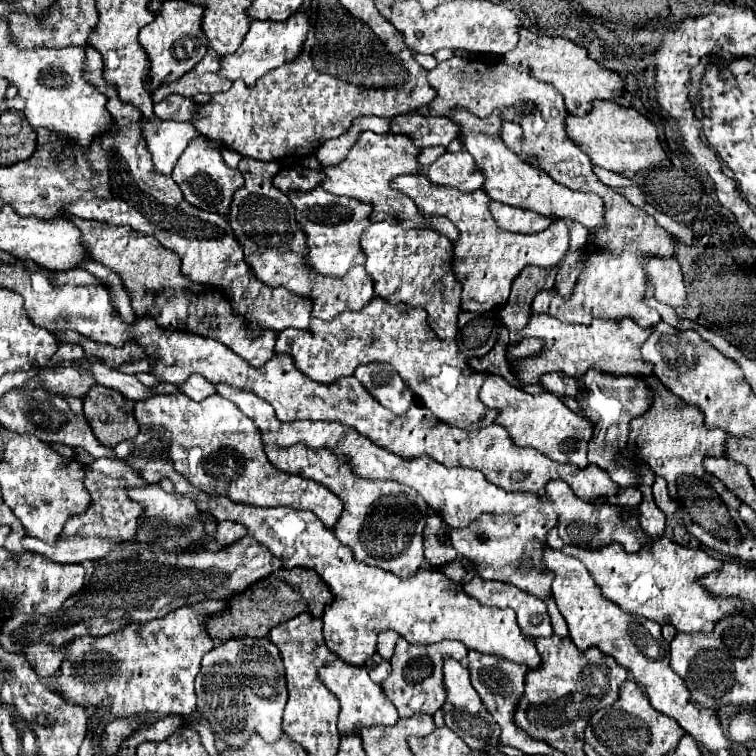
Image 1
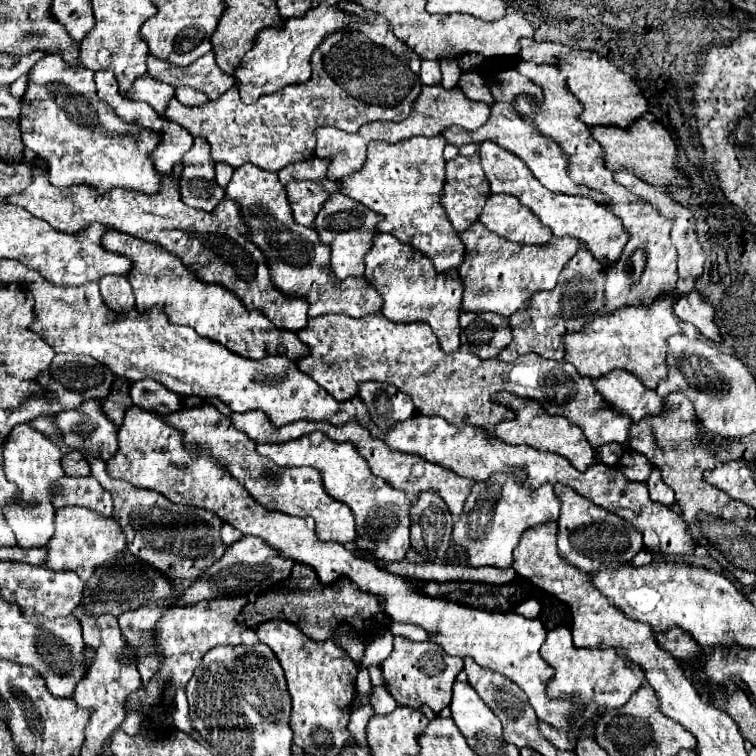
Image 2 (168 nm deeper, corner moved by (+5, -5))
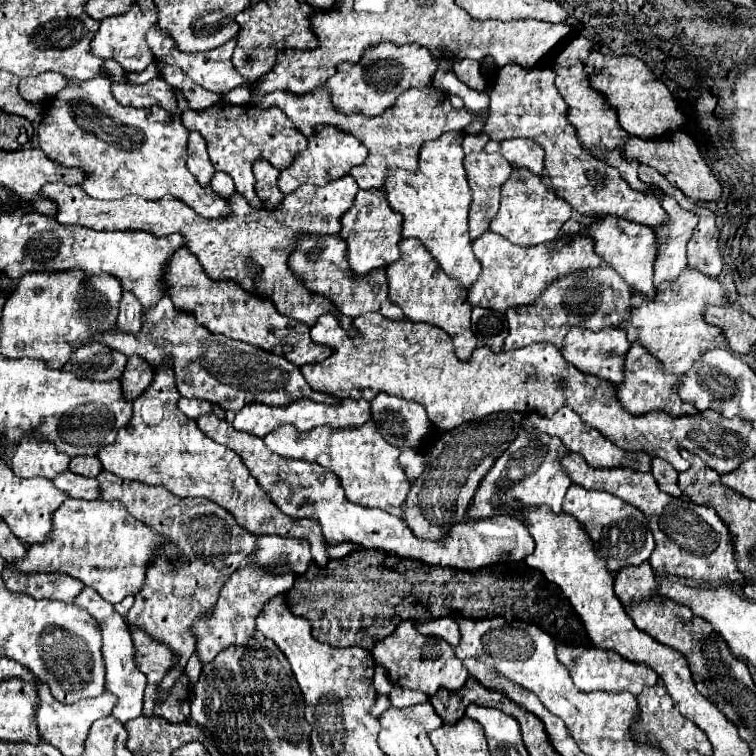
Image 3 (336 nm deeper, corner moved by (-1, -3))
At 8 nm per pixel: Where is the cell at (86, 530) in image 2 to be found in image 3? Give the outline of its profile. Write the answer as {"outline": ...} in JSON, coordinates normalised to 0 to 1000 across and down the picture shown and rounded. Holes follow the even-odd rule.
{"outline":[[[91,659],[70,679],[70,714],[41,720],[28,741],[9,743],[9,749],[33,759],[67,754],[91,759],[123,775],[142,796],[155,799],[192,775],[194,754],[205,746],[205,735],[218,735],[226,751],[242,746],[237,722],[173,683],[163,664]]]}

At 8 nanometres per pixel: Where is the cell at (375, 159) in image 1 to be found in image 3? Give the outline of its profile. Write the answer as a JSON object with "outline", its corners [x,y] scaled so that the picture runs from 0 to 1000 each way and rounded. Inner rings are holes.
{"outline":[[[594,175],[573,188],[562,188],[562,193],[557,193],[557,230],[525,225],[504,251],[512,254],[517,275],[533,283],[533,315],[554,315],[562,320],[586,360],[620,384],[636,362],[636,349],[626,336],[626,317],[618,299],[623,249],[612,222],[615,201],[610,185],[610,175]]]}

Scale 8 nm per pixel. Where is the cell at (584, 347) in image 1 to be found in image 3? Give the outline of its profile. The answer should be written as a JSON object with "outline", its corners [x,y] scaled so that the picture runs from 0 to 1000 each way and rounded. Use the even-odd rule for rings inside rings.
{"outline":[[[906,354],[896,370],[877,373],[864,399],[851,399],[843,410],[837,410],[837,426],[821,429],[829,437],[832,452],[848,452],[864,471],[869,471],[880,489],[901,497],[906,495],[927,471],[930,471],[930,452],[946,452],[956,439],[948,431],[933,426],[930,413],[935,405],[956,405],[970,402],[951,370],[927,362],[925,357]]]}

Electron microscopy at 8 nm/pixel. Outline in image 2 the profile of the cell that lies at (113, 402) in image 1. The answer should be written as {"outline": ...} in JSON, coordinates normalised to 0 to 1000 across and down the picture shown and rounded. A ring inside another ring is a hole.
{"outline":[[[152,500],[152,508],[147,513],[147,521],[142,526],[131,529],[131,537],[134,537],[136,548],[152,563],[160,563],[163,561],[163,550],[165,550],[165,540],[176,537],[176,532],[171,526],[171,503]]]}

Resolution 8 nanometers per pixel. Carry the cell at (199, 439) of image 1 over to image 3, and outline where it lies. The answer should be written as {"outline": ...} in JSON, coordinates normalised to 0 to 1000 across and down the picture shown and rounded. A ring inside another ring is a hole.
{"outline":[[[284,548],[266,550],[261,561],[279,582],[287,582],[287,587],[308,593],[321,606],[329,624],[340,632],[345,646],[361,659],[361,664],[372,677],[377,677],[385,685],[411,685],[422,690],[433,720],[443,722],[451,717],[470,717],[483,728],[509,728],[530,738],[546,738],[562,746],[597,749],[607,754],[631,754],[636,749],[671,743],[673,738],[679,743],[687,743],[697,738],[708,725],[697,698],[673,680],[634,685],[634,688],[615,685],[612,690],[599,693],[586,714],[581,717],[557,714],[541,701],[541,696],[536,696],[530,685],[501,672],[483,672],[478,667],[462,664],[456,659],[448,632],[438,622],[422,616],[419,611],[374,606],[358,598],[351,590],[348,579],[316,571],[300,556],[290,556]]]}

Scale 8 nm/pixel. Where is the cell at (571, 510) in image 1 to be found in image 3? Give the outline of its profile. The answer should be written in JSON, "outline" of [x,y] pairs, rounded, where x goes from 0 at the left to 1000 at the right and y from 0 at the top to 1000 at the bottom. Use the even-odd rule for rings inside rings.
{"outline":[[[758,640],[750,648],[745,677],[761,683],[776,698],[784,720],[790,722],[790,735],[803,741],[803,751],[808,757],[819,754],[821,749],[843,749],[843,746],[856,743],[866,725],[866,714],[864,714],[853,680],[811,653],[784,651],[784,648],[774,648]]]}

